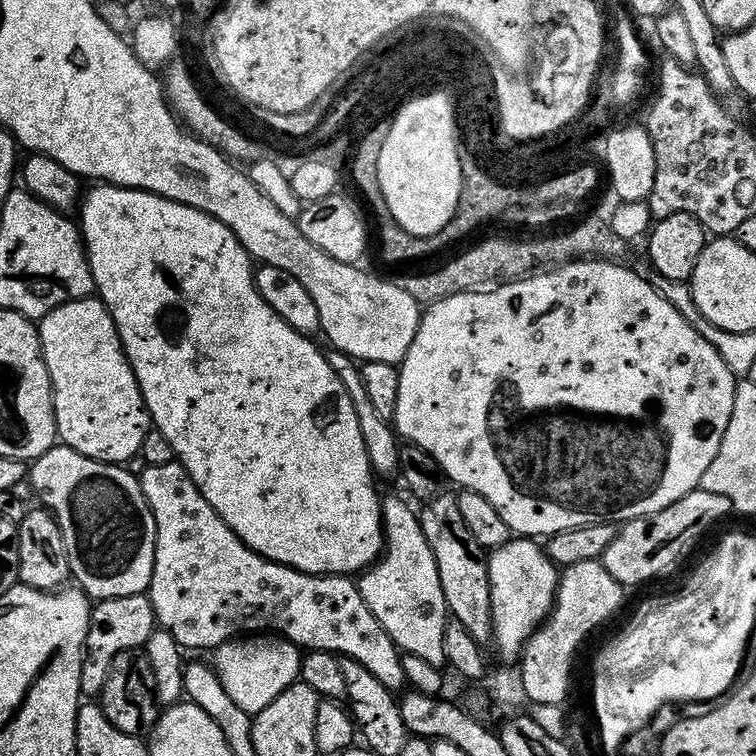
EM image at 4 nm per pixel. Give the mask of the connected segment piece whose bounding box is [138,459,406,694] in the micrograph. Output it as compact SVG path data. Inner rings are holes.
M175 459L162 466L144 464L138 472L140 489L154 514L156 545L154 546L154 570L146 593L156 615L157 625L165 628L181 646L181 649L208 648L215 650L220 644L239 637L241 634L275 634L283 636L301 650L313 652L326 650L341 658L362 662L382 686L394 694L405 691L404 664L402 653L395 642L382 630L382 622L374 618L370 606L362 598L355 579L347 575L315 576L309 572L299 572L285 564L279 564L258 555L246 546L218 518L214 506L202 498L198 486L186 474L186 470Z

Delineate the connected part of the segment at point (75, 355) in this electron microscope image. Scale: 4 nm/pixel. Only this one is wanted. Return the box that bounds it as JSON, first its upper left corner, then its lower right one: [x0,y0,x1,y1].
[38,295,150,465]

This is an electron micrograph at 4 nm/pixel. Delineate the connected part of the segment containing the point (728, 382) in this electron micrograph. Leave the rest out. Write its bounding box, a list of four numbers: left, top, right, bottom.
[391,258,738,538]

